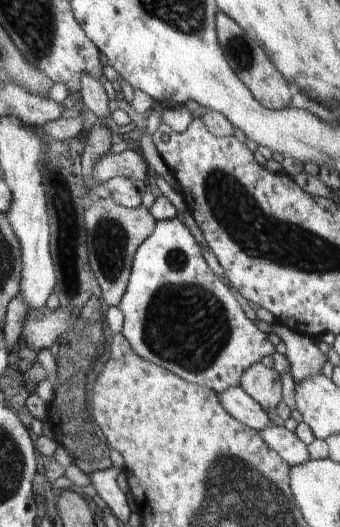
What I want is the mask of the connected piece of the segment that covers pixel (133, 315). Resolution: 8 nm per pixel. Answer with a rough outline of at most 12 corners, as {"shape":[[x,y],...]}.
{"shape":[[181,219],[117,307],[147,362],[217,394],[275,346]]}

